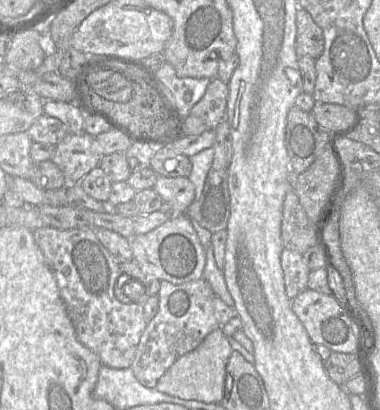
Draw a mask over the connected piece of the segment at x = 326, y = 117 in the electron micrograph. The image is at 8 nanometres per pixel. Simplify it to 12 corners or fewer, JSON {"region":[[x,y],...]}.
{"region":[[316,102],[311,114],[330,133],[358,126],[357,110]]}

